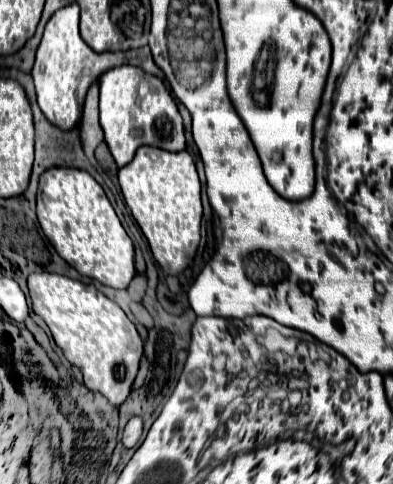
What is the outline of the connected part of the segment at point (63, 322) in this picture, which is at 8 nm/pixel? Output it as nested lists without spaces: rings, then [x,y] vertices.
[[[33,273],[27,279],[33,311],[45,319],[55,343],[71,365],[83,373],[87,389],[101,393],[119,407],[131,393],[143,357],[143,339],[123,309],[107,299],[95,285],[69,279],[57,273]]]

